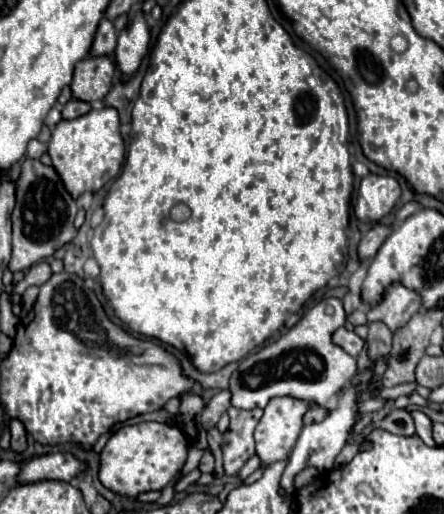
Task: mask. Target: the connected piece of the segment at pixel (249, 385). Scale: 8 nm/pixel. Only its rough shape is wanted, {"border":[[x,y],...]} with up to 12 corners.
{"border":[[325,298],[277,342],[239,362],[231,404],[273,396],[327,404],[357,374],[331,342],[341,300]]}

